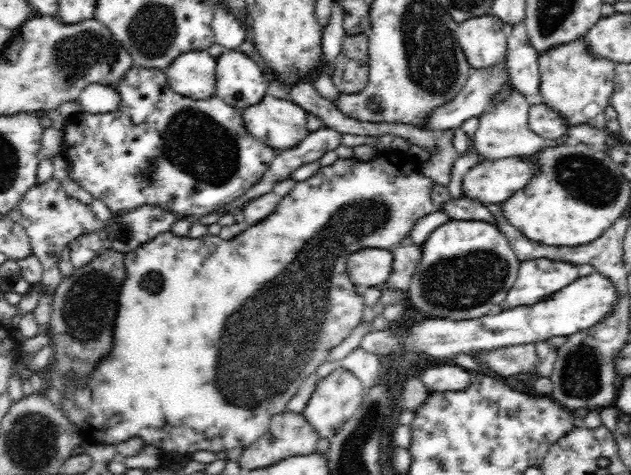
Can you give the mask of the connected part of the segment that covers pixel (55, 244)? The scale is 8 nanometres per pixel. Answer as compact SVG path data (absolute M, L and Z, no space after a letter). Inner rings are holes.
M54 176L48 182L30 188L20 200L17 209L22 213L19 224L30 238L32 251L43 266L41 283L45 287L46 295L52 297L63 279L57 264L62 251L70 242L84 234L99 234L106 228L105 224L94 216L92 206L86 206L74 198L69 198L61 182Z

